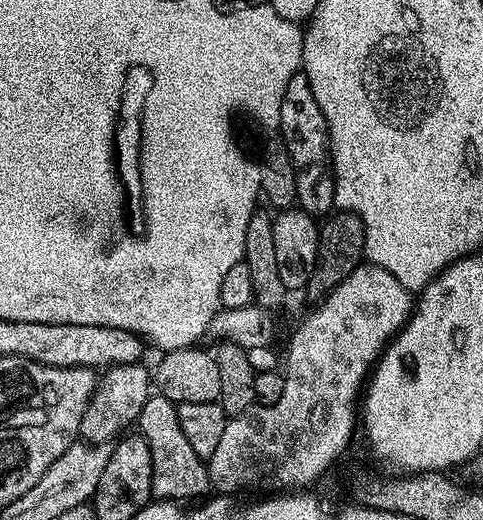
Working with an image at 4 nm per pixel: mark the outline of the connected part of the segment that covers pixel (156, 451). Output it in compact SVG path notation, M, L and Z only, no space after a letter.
M152 395L144 403L144 411L138 416L136 425L150 443L155 498L182 503L185 497L194 497L201 489L211 488L208 469L204 467L200 455L192 451L192 443L184 440L184 431L180 431L178 407L173 401L161 395Z

